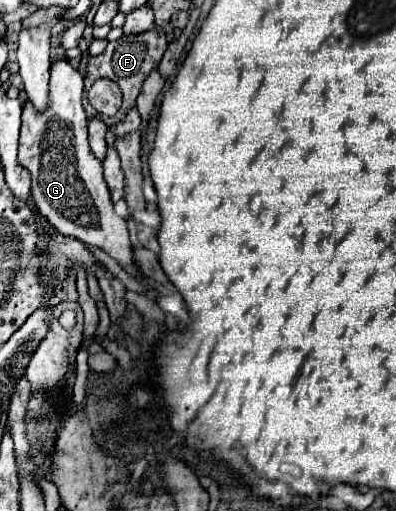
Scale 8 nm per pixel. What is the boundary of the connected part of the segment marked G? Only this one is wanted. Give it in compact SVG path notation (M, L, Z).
M57 59L51 67L49 107L45 111L37 111L31 103L23 105L17 161L21 167L29 169L33 177L31 201L61 235L101 247L105 253L115 257L127 273L139 275L131 255L127 221L125 217L115 215L107 183L101 175L101 161L91 153L87 143L87 113L83 111L81 97L81 73L75 71L69 61Z

